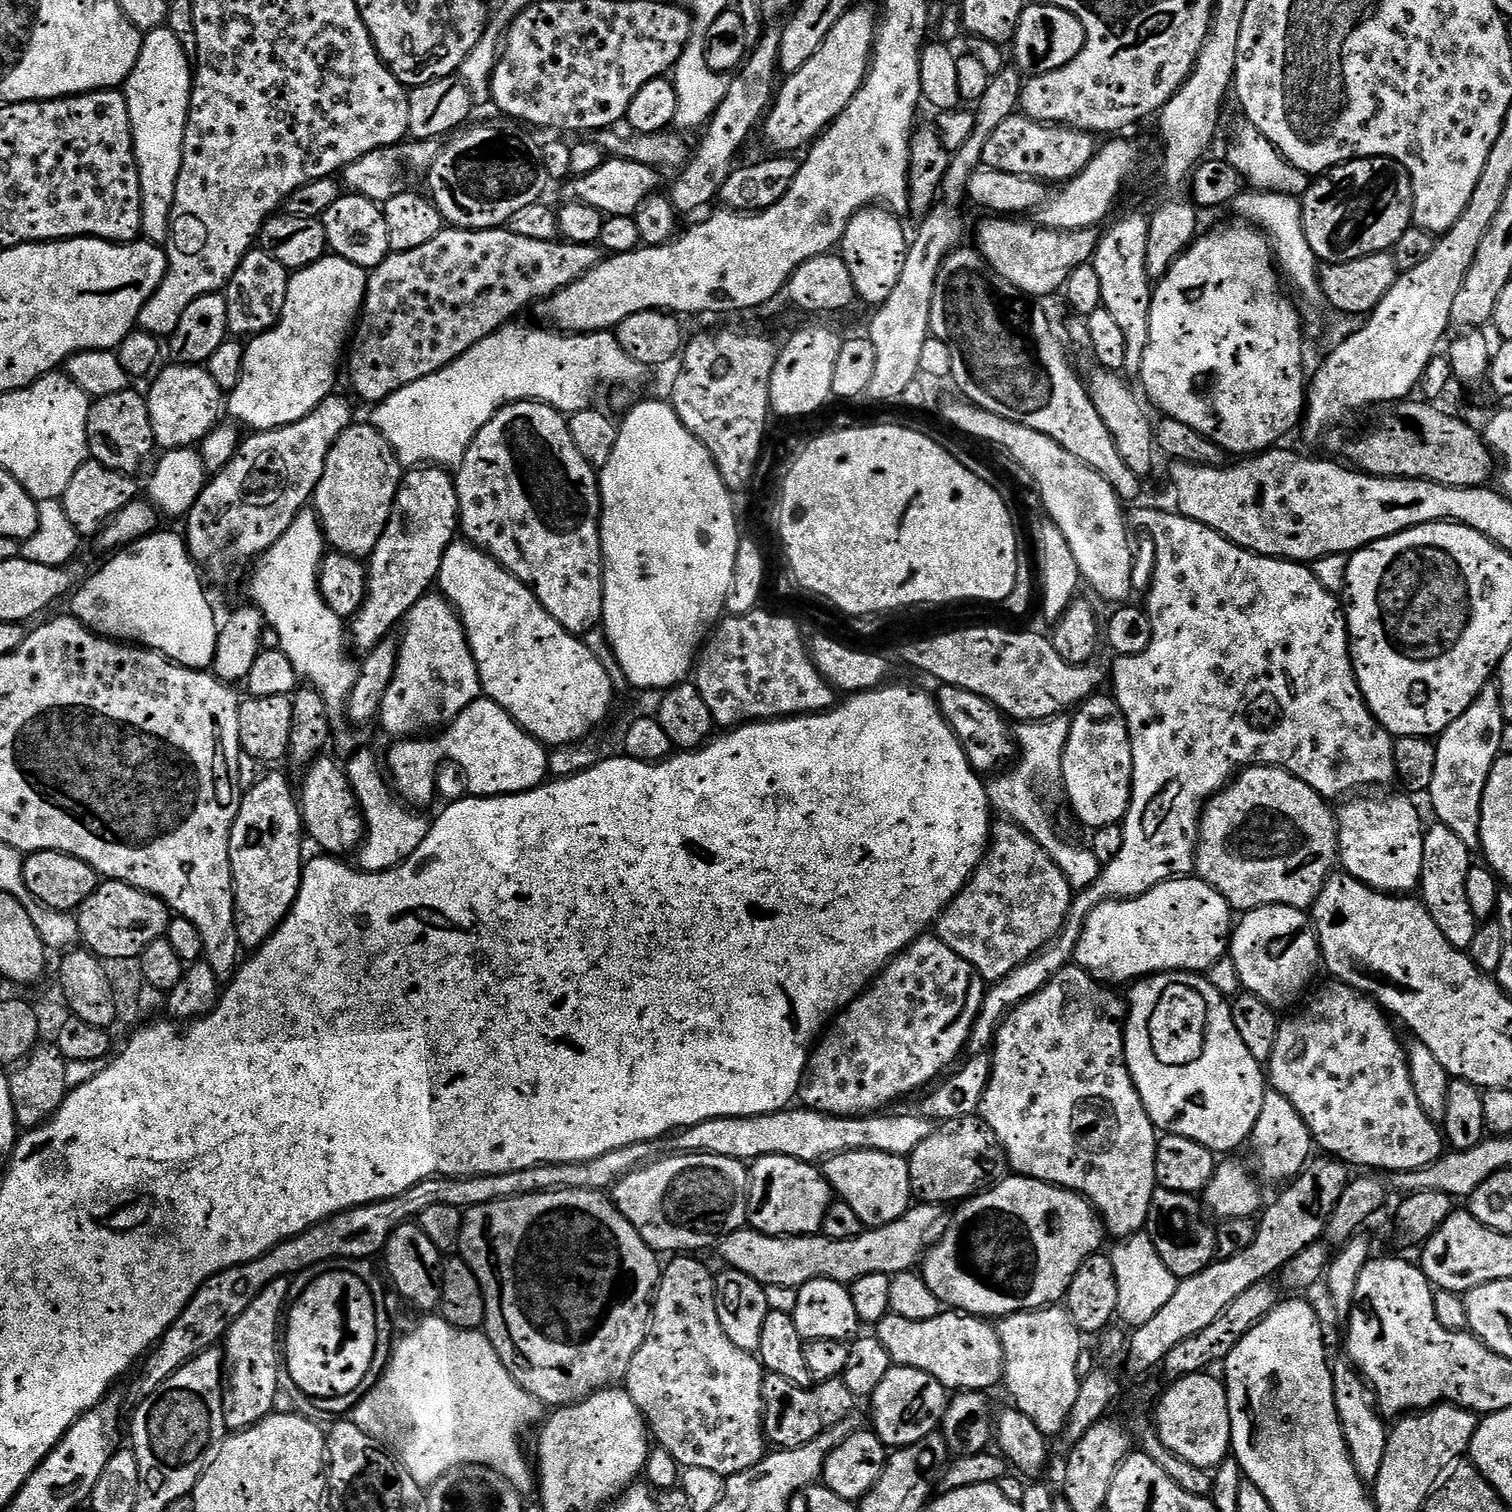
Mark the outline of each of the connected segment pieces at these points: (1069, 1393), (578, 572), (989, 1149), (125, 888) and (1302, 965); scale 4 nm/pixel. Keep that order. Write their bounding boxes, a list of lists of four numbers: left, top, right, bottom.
[[995,1306,1082,1438],[455,400,604,634],[906,1115,1009,1206],[76,879,170,961],[1228,904,1321,1008]]

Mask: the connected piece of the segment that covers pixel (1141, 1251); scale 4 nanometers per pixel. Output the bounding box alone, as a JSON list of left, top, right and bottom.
[1110,1234,1178,1330]

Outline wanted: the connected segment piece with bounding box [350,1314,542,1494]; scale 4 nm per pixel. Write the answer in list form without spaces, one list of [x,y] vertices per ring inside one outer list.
[[[428,1314],[421,1320],[424,1321],[413,1332],[405,1336],[403,1333],[395,1341],[384,1376],[363,1393],[365,1396],[357,1402],[356,1409],[350,1412],[350,1419],[366,1430],[366,1434],[377,1438],[389,1436],[393,1444],[391,1447],[400,1463],[410,1478],[414,1478],[414,1482],[418,1482],[425,1490],[452,1468],[477,1464],[497,1472],[521,1494],[527,1494],[531,1488],[533,1491],[534,1476],[528,1473],[528,1464],[520,1449],[520,1435],[524,1428],[530,1427],[536,1419],[541,1419],[540,1401],[522,1390],[518,1382],[514,1382],[483,1331],[455,1328],[439,1314]]]

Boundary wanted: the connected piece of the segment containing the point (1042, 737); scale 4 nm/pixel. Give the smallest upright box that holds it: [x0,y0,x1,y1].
[983,715,1102,890]

